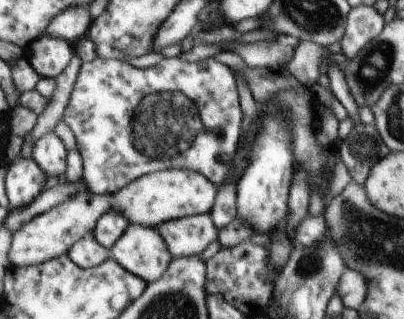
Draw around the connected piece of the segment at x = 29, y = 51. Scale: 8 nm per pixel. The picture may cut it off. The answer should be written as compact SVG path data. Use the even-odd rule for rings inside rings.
M46 34L26 48L25 56L42 77L57 80L70 67L75 53L75 45L70 41Z

